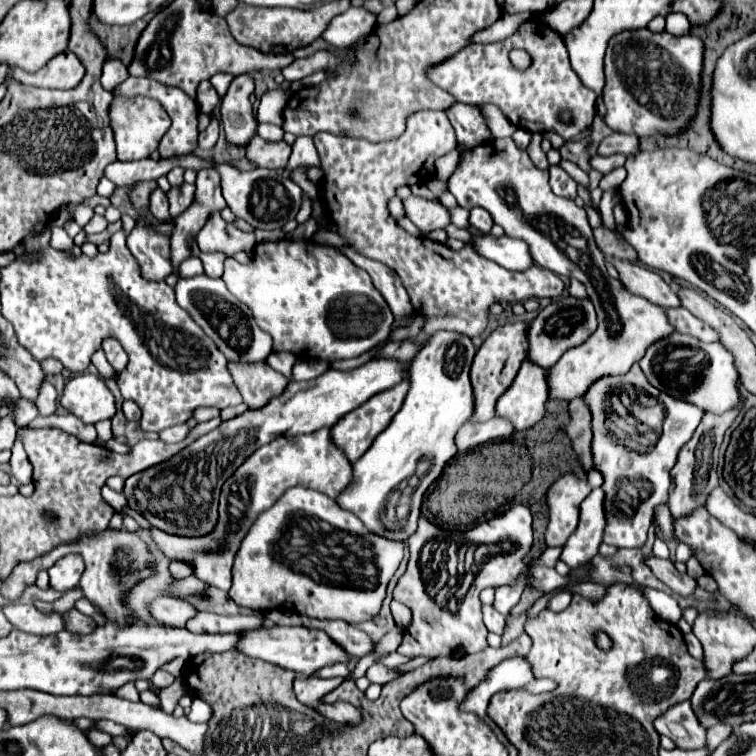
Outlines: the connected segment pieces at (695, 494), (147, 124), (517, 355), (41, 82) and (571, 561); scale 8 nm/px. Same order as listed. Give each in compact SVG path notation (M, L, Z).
M732 409L724 415L704 413L704 419L698 425L694 437L682 447L678 463L672 469L672 487L670 487L670 499L668 499L668 507L670 507L674 519L680 519L684 515L692 515L696 509L704 507L708 495L712 493L712 489L718 487L718 451L720 451L720 443L724 439L726 429L736 419L738 411L740 409Z
M114 97L112 107L110 107L110 119L114 127L114 137L116 137L116 147L118 147L118 159L120 161L138 161L150 157L158 149L158 143L162 135L170 127L170 119L162 105L154 99L148 97Z
M506 323L500 325L490 333L490 337L482 343L482 347L476 351L474 363L472 363L472 387L476 397L476 411L472 415L472 421L488 421L496 415L496 401L508 385L512 385L522 361L528 353L528 323Z
M64 51L48 65L38 69L36 73L24 73L22 69L12 69L10 77L18 83L24 85L34 85L34 87L46 87L46 89L74 89L82 77L84 77L84 65L72 51Z
M598 487L582 501L580 525L578 525L576 533L564 545L560 559L570 569L576 569L576 567L588 563L598 553L604 529L606 529L604 491L602 491L602 487Z

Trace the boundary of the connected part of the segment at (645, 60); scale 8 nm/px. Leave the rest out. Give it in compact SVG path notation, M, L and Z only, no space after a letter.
M640 29L612 37L604 57L606 83L602 99L608 109L606 125L616 133L634 133L638 137L678 133L696 113L702 57L704 45L692 35L674 37L666 31L654 35Z

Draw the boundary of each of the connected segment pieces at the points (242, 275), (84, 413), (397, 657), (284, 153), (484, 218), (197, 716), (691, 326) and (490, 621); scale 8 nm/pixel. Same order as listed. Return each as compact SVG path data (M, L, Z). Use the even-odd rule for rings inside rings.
M314 241L258 243L250 263L242 265L236 259L226 259L222 279L228 291L252 309L258 327L272 335L274 351L292 349L290 353L298 359L358 357L382 343L394 321L370 275L340 251ZM346 321L360 323L360 327L350 327Z
M90 373L72 377L64 387L60 403L80 421L90 425L112 419L116 413L112 391L106 387L102 377Z
M392 651L392 653L388 653L388 655L382 655L382 657L376 659L376 663L382 663L382 665L386 665L386 667L396 667L396 665L406 663L406 661L410 661L410 659L402 657L402 655L396 653L396 651Z
M258 135L252 139L248 145L248 159L254 161L258 167L268 167L268 169L282 169L290 157L290 147L280 141L280 143L268 143L262 141Z
M476 207L476 209L472 209L472 211L470 211L468 223L470 223L472 227L476 227L478 231L482 231L482 233L490 233L490 227L494 225L494 221L492 221L490 213L488 213L488 211L484 211L484 209L480 209L480 207Z
M196 697L192 701L192 711L190 711L188 719L196 721L196 723L206 723L210 717L212 717L212 707L206 701L202 701L202 699Z
M678 307L678 309L666 309L670 323L678 329L678 333L688 333L704 343L712 343L712 341L720 341L720 335L716 329L712 329L706 321L700 321L698 317L694 317L688 309Z
M483 605L482 615L487 630L501 636L506 626L506 617L500 615L493 605Z

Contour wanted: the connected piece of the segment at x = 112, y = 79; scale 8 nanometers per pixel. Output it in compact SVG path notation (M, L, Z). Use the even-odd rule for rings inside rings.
M108 59L102 69L102 85L104 85L104 89L112 91L116 85L126 81L128 75L130 75L128 67L120 59Z

